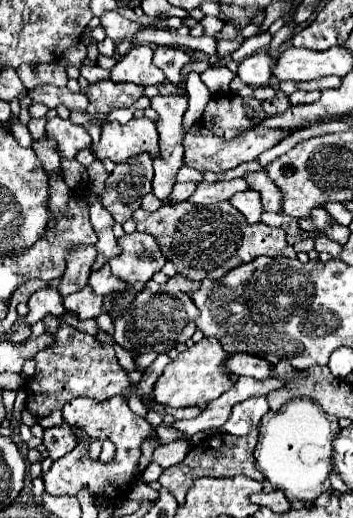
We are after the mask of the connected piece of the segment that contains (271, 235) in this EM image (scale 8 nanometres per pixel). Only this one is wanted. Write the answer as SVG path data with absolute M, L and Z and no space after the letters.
M228 200L218 202L214 206L194 206L190 202L178 202L172 206L162 206L156 212L136 210L132 218L136 220L136 230L152 234L164 258L170 260L176 266L178 274L182 274L188 280L198 280L198 282L202 278L218 280L236 266L252 262L258 256L270 256L270 258L286 256L286 232L282 228L270 228L266 224L248 224L246 218L242 218L242 214L238 214L238 210L234 210L234 206L230 206Z

